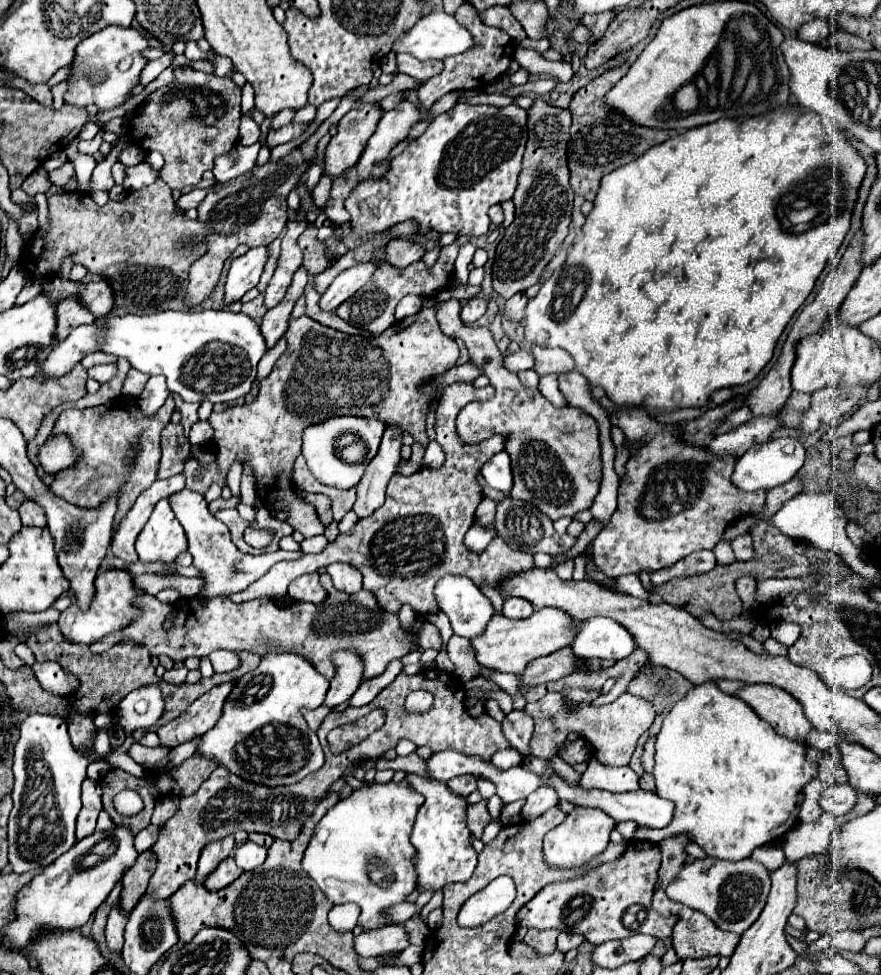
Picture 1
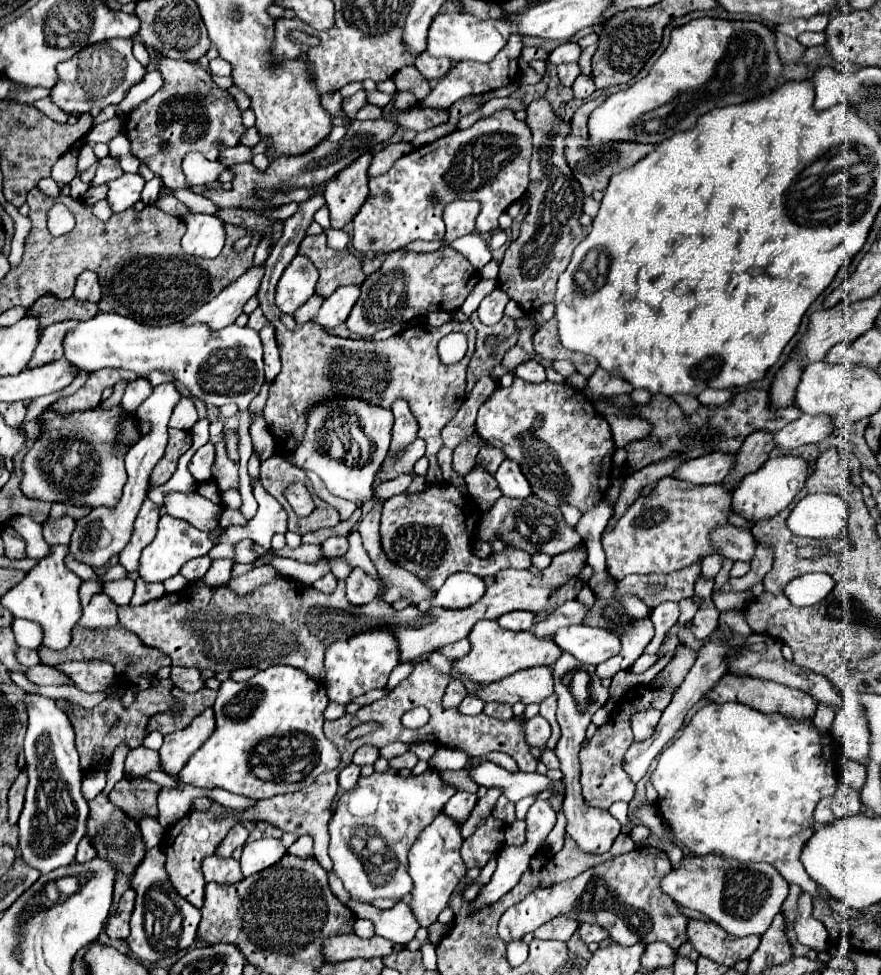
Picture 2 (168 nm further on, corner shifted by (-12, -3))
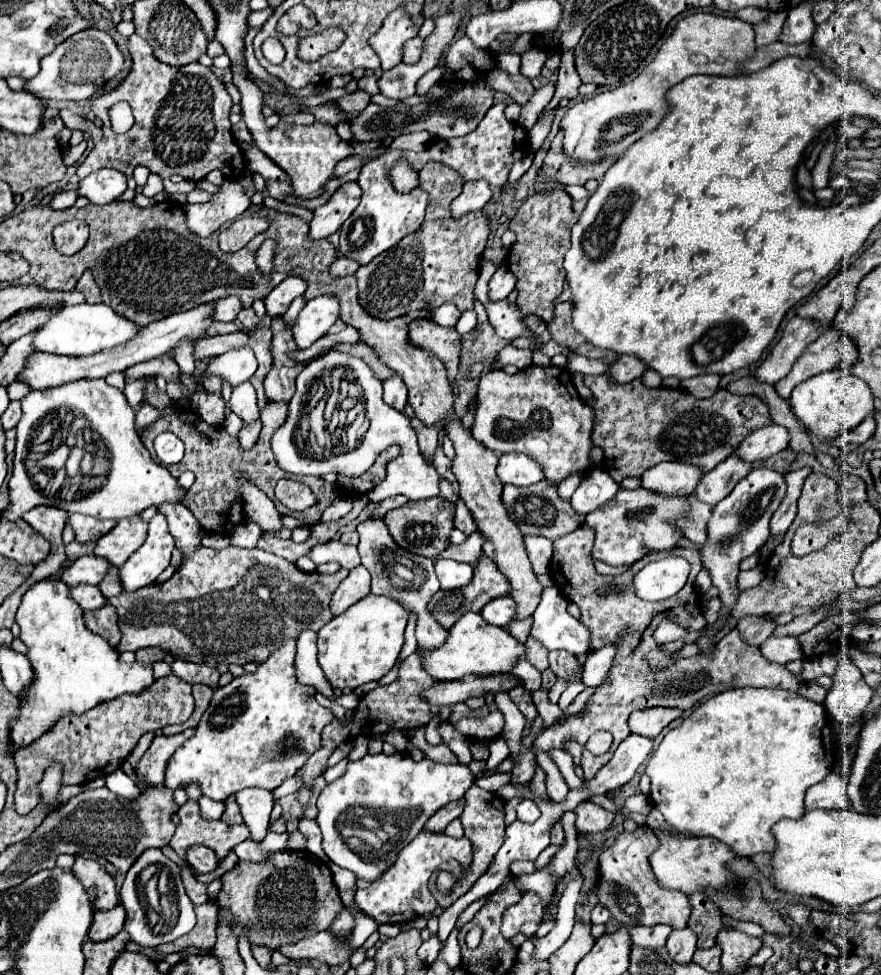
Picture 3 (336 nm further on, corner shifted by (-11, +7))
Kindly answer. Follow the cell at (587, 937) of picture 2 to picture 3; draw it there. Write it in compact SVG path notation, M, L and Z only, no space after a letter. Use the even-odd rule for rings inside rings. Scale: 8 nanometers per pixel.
M597 904L591 912L591 924L607 924L611 918L611 914L607 912L607 908L603 908L601 904Z

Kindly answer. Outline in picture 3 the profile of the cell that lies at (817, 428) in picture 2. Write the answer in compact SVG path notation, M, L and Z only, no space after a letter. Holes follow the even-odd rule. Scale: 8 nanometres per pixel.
M769 424L751 432L751 436L747 436L743 444L739 444L739 456L747 462L757 462L785 450L789 446L789 440L791 434L785 426Z

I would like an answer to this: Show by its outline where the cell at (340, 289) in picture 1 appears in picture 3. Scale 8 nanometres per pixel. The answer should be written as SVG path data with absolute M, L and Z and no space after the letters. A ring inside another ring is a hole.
M325 294L309 300L293 324L295 340L299 348L309 348L315 340L327 334L327 330L339 318L339 298Z

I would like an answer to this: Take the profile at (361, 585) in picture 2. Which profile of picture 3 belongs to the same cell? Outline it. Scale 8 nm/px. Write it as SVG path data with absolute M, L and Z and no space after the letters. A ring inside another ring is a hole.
M361 564L349 572L349 576L339 584L331 600L331 612L337 616L353 606L357 600L371 594L371 574Z

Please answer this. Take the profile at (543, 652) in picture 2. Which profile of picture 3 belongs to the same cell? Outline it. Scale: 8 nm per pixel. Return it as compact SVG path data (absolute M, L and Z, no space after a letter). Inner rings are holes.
M467 612L467 616L461 616L459 624L449 630L449 638L443 648L421 650L427 672L437 680L459 680L467 674L511 672L515 664L525 658L525 652L525 644L515 640L505 628L485 622L483 616L477 612Z

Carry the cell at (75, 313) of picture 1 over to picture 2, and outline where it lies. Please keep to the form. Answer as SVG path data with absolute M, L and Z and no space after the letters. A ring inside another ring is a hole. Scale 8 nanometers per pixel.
M66 320L66 322L58 322L44 328L40 332L40 346L36 346L36 354L32 356L32 362L28 362L28 368L36 368L36 366L44 366L44 364L60 360L64 334L76 324L78 320Z

